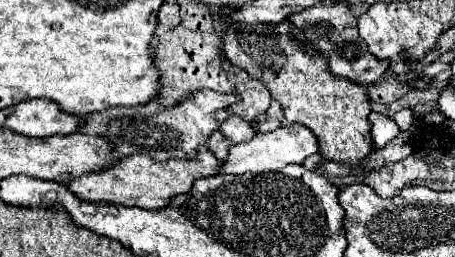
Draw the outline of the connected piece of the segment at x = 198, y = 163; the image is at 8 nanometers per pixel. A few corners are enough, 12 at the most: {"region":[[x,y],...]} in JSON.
{"region":[[200,145],[188,161],[148,155],[68,179],[84,201],[162,209],[220,161]]}

